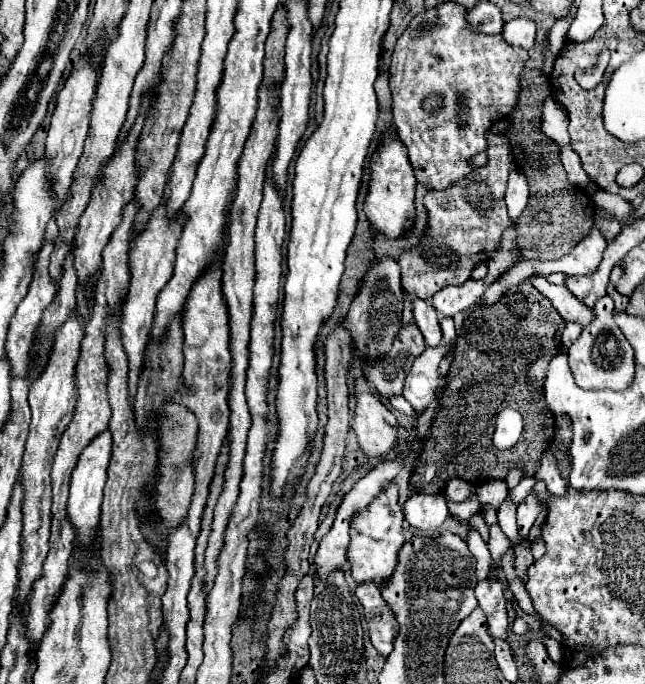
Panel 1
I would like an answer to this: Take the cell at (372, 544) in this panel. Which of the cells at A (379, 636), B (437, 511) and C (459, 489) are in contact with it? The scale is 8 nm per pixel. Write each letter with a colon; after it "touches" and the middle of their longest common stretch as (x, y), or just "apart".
A: touches (371, 581)
B: touches (404, 516)
C: apart

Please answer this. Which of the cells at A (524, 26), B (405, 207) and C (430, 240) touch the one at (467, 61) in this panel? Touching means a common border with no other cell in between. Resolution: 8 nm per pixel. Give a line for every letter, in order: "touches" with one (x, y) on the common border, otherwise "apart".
A: touches (511, 44)
B: touches (407, 155)
C: touches (452, 185)

